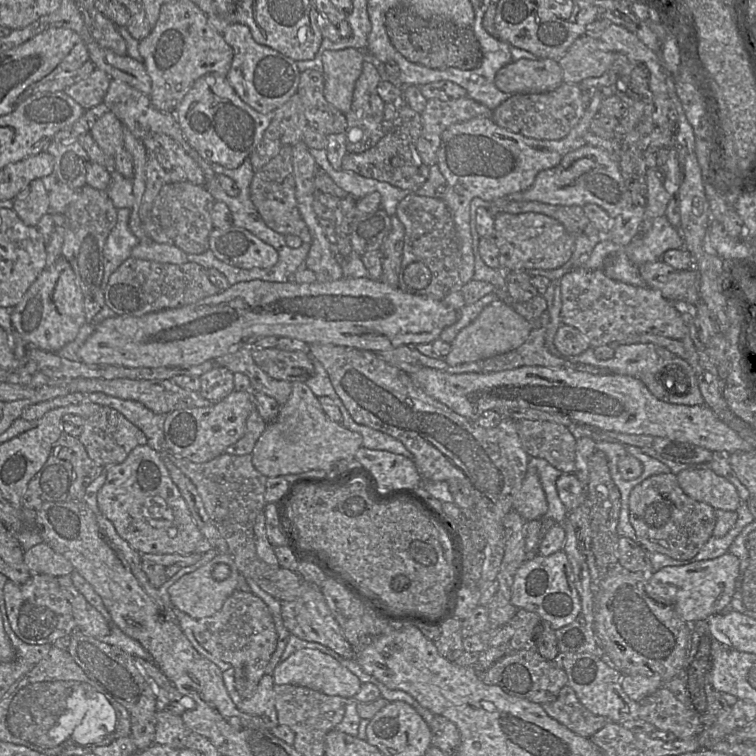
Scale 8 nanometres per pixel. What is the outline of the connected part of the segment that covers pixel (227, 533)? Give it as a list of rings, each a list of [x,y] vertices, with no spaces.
[[[169,451],[163,458],[170,459],[196,486],[210,519],[229,546],[229,555],[245,578],[251,578],[280,601],[295,600],[305,592],[307,581],[297,571],[269,565],[256,553],[254,524],[266,504],[267,477],[255,469],[251,454],[237,456],[224,452],[204,463],[194,463]]]

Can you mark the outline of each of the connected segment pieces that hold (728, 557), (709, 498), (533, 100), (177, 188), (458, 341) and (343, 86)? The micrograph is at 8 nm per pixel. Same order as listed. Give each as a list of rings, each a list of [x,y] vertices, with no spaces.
[[[729,552],[714,559],[666,566],[651,575],[645,584],[645,591],[651,598],[672,605],[683,621],[693,624],[728,610],[737,588],[739,569],[739,559]]]
[[[694,467],[682,470],[677,475],[678,484],[683,492],[692,499],[704,502],[715,510],[736,511],[739,506],[740,498],[737,490],[725,478],[717,475],[708,467]]]
[[[562,83],[544,93],[514,94],[493,110],[492,120],[502,128],[538,140],[564,138],[584,115],[583,91],[578,84]]]
[[[187,180],[164,184],[143,223],[144,231],[157,243],[177,246],[187,254],[201,254],[210,249],[209,235],[214,229],[211,213],[215,201],[202,185]]]
[[[496,300],[485,307],[479,316],[463,328],[451,342],[451,350],[444,358],[448,366],[490,358],[515,350],[521,346],[532,331],[532,324],[517,314],[510,305]]]
[[[353,47],[322,53],[324,97],[344,114],[351,108],[355,83],[365,59],[365,53]]]

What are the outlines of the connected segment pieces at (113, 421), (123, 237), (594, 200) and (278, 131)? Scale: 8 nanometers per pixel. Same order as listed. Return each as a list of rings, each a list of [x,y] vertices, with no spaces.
[[[102,405],[99,411],[84,419],[83,432],[78,438],[90,458],[103,468],[122,463],[135,447],[148,442],[145,433],[115,408]]]
[[[129,208],[117,209],[117,222],[104,245],[104,275],[100,288],[104,291],[111,274],[129,257],[139,239],[129,228]]]
[[[587,144],[566,154],[557,166],[539,172],[530,188],[507,198],[509,201],[538,201],[561,206],[596,204],[610,217],[610,230],[603,236],[619,246],[627,246],[632,241],[645,212],[645,207],[634,204],[618,162],[612,160],[605,150]]]
[[[297,93],[274,111],[274,116],[264,131],[259,144],[249,155],[254,172],[260,170],[282,146],[294,146],[303,140],[303,131],[308,126],[304,106]]]

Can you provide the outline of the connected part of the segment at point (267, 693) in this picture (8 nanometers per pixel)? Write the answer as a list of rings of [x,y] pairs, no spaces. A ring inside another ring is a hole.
[[[264,674],[254,695],[251,698],[243,699],[239,708],[244,713],[260,717],[269,730],[279,725],[274,685],[273,676]]]

